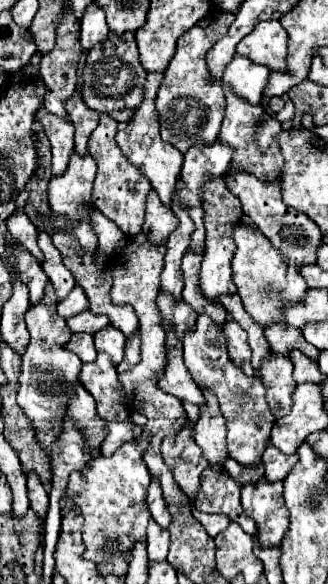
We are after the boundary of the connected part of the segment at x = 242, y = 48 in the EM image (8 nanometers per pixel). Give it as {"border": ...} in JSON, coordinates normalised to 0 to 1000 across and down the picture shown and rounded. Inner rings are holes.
{"border":[[[851,34],[784,41],[771,55],[723,75],[723,92],[759,96],[771,106],[808,110],[832,123],[863,123],[875,96],[875,55]]]}

